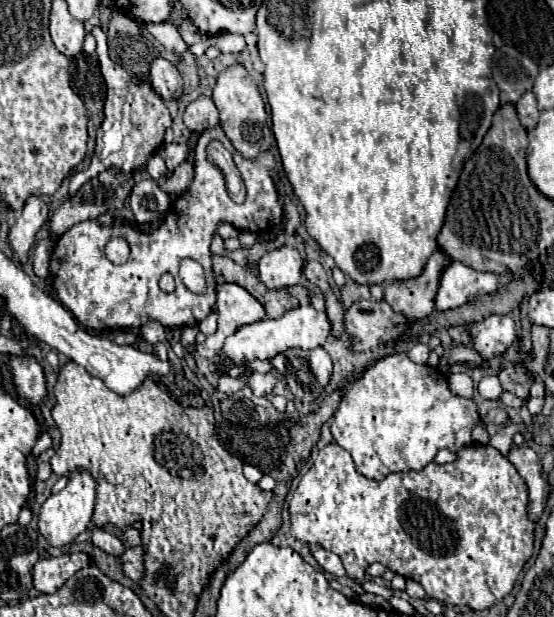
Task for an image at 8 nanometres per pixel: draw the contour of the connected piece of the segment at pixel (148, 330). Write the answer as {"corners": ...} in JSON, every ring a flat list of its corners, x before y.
{"corners":[[151,321,142,326,142,338,150,344,166,341,166,328,158,321]]}

